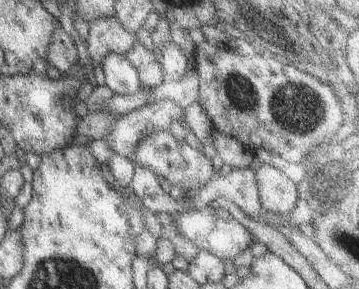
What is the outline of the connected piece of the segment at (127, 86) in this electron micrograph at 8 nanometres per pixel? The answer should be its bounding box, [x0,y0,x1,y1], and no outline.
[101,53,140,95]

